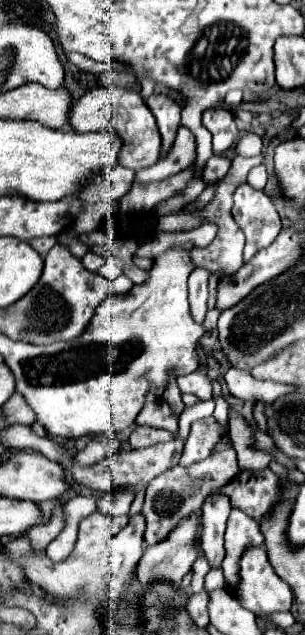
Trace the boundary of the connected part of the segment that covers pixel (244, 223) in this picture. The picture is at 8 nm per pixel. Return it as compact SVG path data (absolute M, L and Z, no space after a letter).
M242 184L234 194L232 216L246 234L244 260L248 262L256 252L270 246L278 236L282 222L280 216L262 190L254 190L248 184Z

